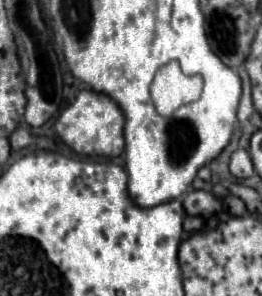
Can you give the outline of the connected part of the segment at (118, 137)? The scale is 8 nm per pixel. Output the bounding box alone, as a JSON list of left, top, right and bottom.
[55,90,125,156]

